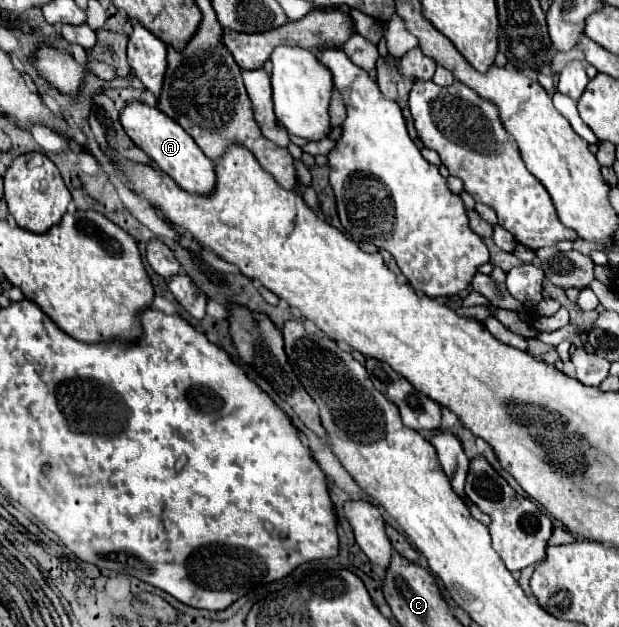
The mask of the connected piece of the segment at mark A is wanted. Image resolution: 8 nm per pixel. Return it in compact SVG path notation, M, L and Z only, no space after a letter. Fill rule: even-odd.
M130 101L120 113L120 123L124 125L128 137L132 137L132 141L136 141L136 145L140 145L140 149L144 149L144 153L148 153L148 157L182 189L200 195L210 193L214 189L214 163L198 149L192 137L180 125L176 125L176 121L172 121L166 113L142 101Z

